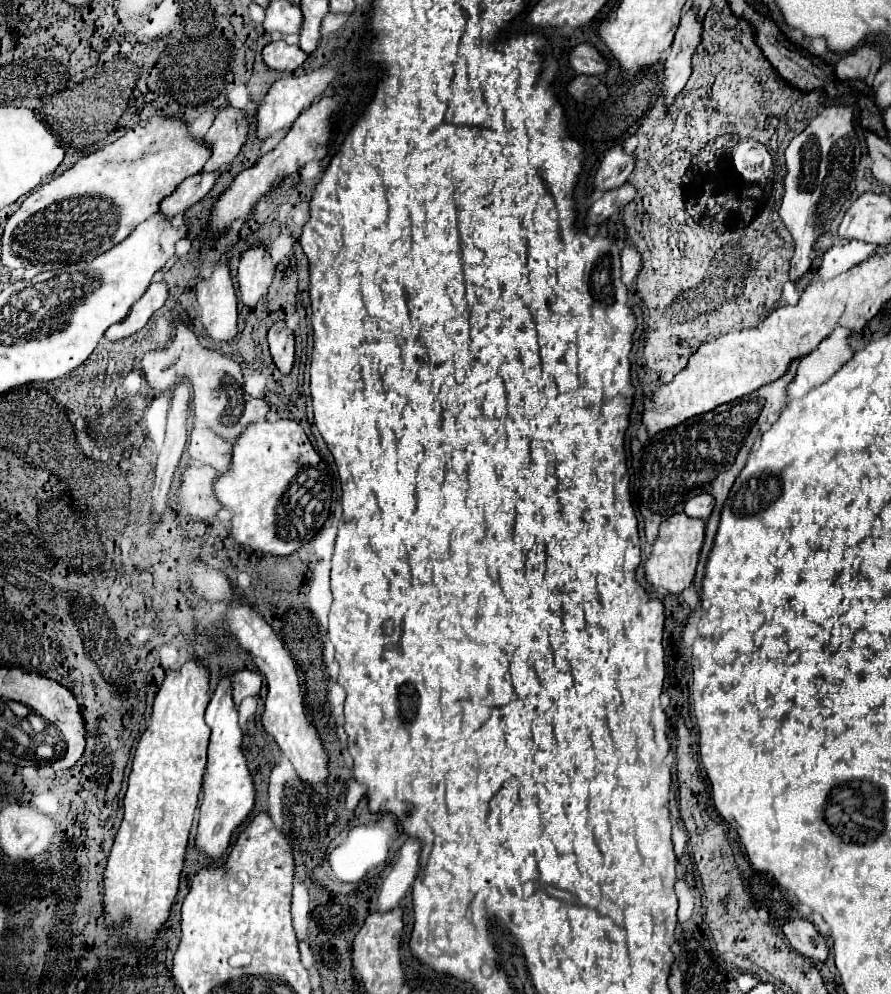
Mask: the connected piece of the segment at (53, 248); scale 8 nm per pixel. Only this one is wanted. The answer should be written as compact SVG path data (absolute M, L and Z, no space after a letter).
M153 116L135 128L131 128L117 142L83 156L73 170L65 170L53 180L41 184L33 190L17 212L7 220L3 232L3 264L11 270L27 270L27 278L45 270L59 270L59 266L69 266L73 262L93 260L95 256L117 246L125 240L141 222L159 212L163 198L173 194L173 190L189 176L203 170L209 160L211 146L205 140L191 136L187 122L179 116Z

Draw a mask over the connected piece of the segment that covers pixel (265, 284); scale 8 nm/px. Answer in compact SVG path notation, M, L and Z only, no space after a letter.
M257 244L241 254L239 260L239 290L243 304L255 306L269 290L271 278L275 274L275 264L263 244Z

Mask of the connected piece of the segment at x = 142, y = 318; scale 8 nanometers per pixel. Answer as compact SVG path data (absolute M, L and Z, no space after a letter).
M153 282L147 288L147 292L131 306L125 320L121 320L119 324L113 324L105 332L105 338L107 340L121 340L121 338L131 336L137 330L141 330L149 322L149 318L165 304L167 296L169 296L169 286L165 282Z

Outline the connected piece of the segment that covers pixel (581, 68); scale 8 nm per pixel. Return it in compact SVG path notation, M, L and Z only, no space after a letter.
M589 44L575 46L573 52L569 54L569 62L577 74L597 76L597 74L605 74L609 70L609 62L599 54L597 48L593 48Z

